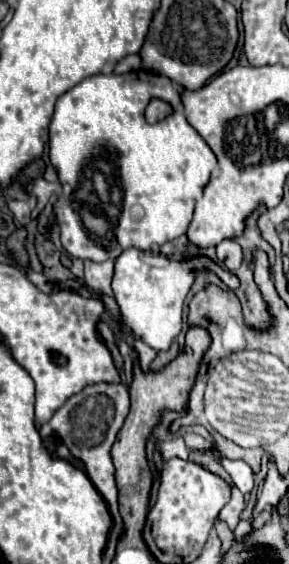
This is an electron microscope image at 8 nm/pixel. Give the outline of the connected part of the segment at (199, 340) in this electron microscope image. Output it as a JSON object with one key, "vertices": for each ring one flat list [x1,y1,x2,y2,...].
{"vertices":[[190,327,186,333,186,349,180,353,164,371,158,373,142,373,134,369,134,381,130,385,130,413,118,433,118,439,112,447,112,459,116,467,116,485,118,485,118,501,120,501,120,515,126,525,126,545,144,547,142,541,142,527,148,513,148,499,152,487,152,469,146,457,146,441,150,433,162,419,162,411,178,411,184,413,188,407,188,393,196,381,198,365,210,345,210,335,202,327]]}

